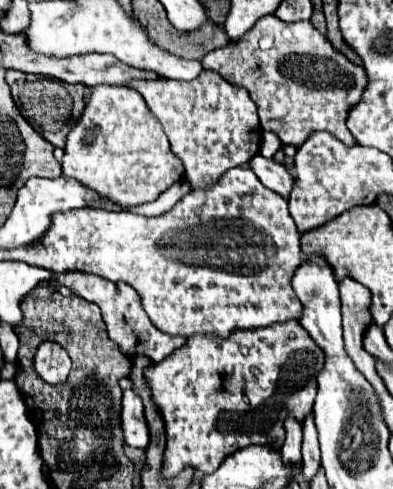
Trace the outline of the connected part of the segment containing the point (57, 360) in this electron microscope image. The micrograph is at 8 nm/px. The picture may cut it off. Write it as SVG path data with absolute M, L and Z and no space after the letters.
M43 340L33 356L33 368L47 384L63 384L71 370L71 358L57 342Z

